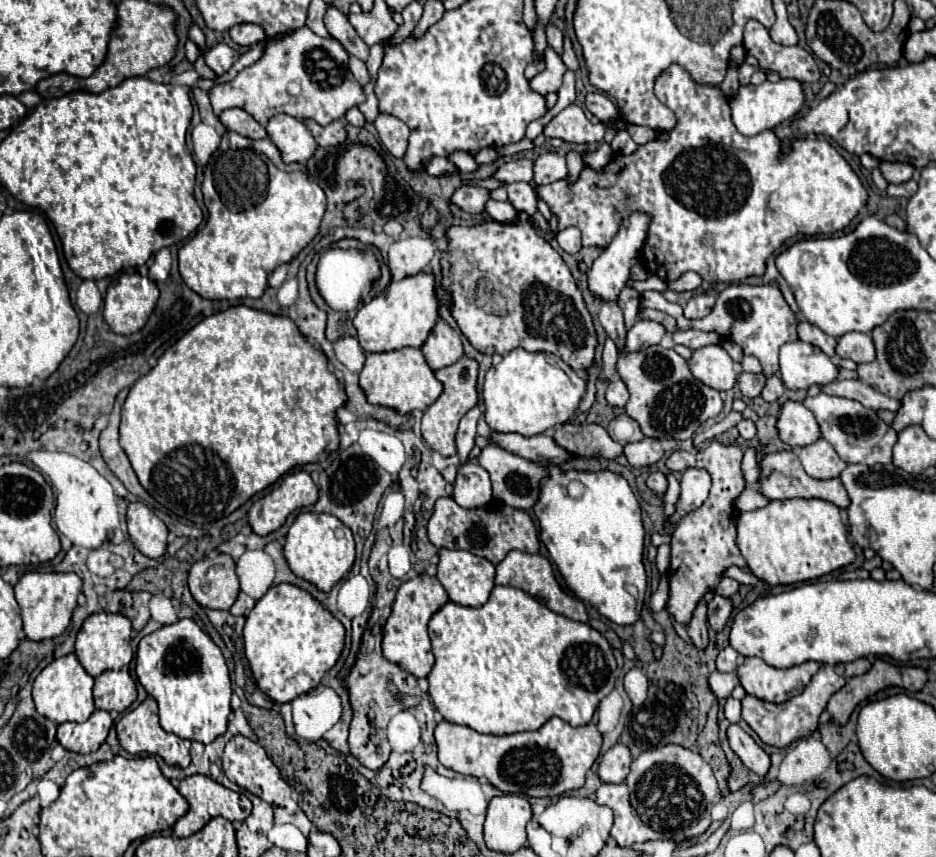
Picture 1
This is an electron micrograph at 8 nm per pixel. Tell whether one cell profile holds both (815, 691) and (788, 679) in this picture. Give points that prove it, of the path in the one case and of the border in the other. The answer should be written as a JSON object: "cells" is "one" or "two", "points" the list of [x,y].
{"cells":"two","points":[[746,694],[754,695],[769,703],[785,703],[791,697],[805,690],[813,675],[820,669],[820,664]]}

